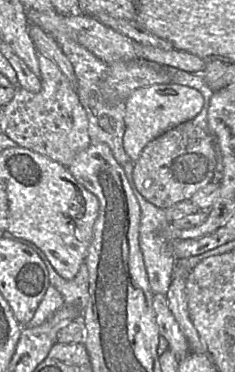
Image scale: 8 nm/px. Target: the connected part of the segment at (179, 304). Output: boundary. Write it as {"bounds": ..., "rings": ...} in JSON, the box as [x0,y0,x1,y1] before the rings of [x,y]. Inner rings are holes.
{"bounds":[165,262,208,355],"rings":[[[175,262],[171,283],[165,295],[168,307],[179,324],[182,333],[186,337],[191,352],[208,355],[207,349],[202,343],[189,315],[185,295],[185,282],[186,275],[182,273],[181,267],[176,267]]]}

